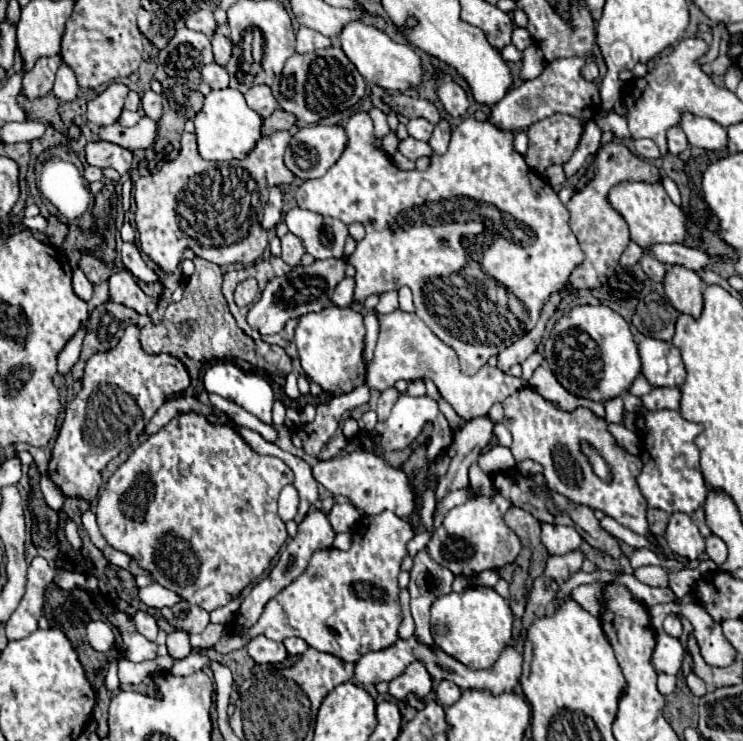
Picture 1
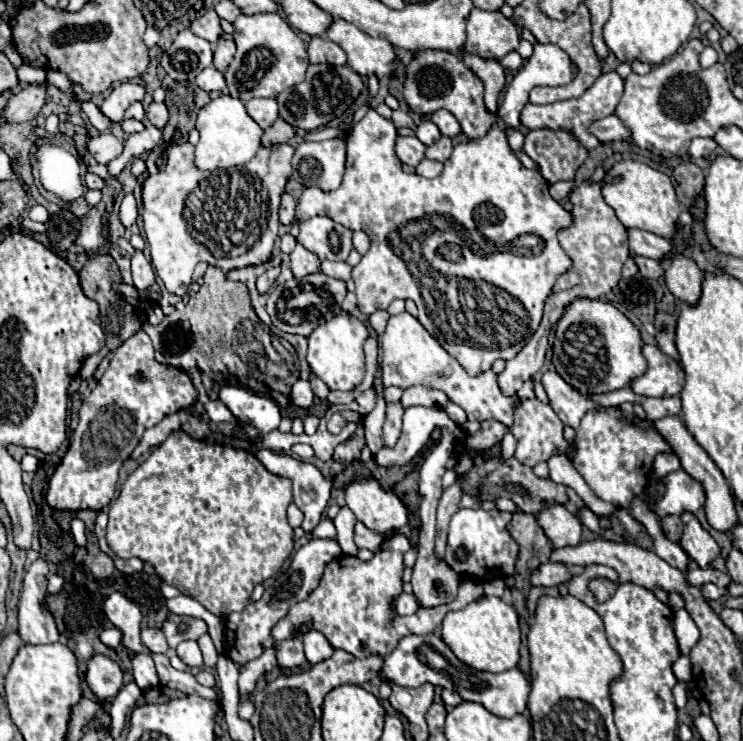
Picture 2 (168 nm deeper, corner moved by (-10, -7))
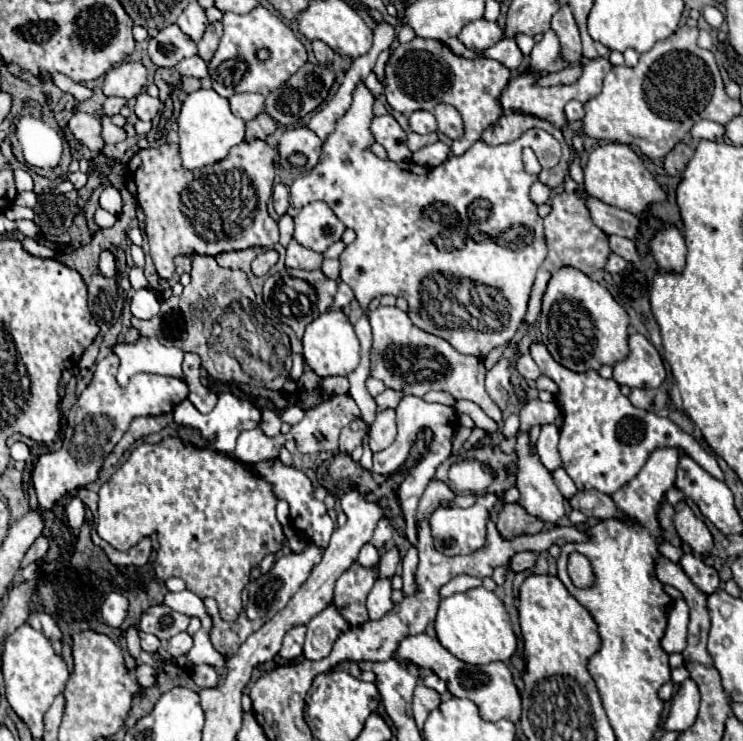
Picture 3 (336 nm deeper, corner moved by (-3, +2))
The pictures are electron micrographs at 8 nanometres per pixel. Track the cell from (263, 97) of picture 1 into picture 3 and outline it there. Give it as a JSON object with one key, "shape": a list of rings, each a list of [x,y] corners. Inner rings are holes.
{"shape":[[[235,94],[229,98],[229,104],[231,112],[245,122],[253,120],[265,110],[265,98],[261,94]]]}

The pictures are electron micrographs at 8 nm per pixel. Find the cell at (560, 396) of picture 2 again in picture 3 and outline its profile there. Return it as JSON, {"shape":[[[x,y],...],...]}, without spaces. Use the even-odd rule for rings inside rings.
{"shape":[[[519,354],[517,358],[515,358],[515,368],[519,370],[519,374],[523,376],[523,378],[539,378],[541,376],[541,372],[537,370],[537,364],[533,362],[533,358],[529,356],[529,354]]]}

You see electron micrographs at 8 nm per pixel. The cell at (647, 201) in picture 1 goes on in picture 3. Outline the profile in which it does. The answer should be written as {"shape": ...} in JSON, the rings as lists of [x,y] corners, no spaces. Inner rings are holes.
{"shape":[[[611,142],[593,148],[583,172],[585,172],[585,190],[591,196],[603,200],[605,204],[627,210],[631,214],[641,214],[643,210],[649,208],[649,204],[663,202],[667,198],[661,186],[651,176],[651,172],[645,168],[643,160],[627,144]]]}

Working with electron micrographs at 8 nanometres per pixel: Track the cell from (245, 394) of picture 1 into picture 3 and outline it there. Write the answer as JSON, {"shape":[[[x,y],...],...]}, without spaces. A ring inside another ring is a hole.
{"shape":[[[223,392],[223,394],[219,394],[217,406],[209,414],[201,414],[188,399],[185,399],[173,410],[173,420],[179,426],[187,426],[187,428],[199,430],[201,436],[207,440],[205,448],[215,450],[215,452],[221,452],[221,454],[233,458],[233,450],[235,450],[237,436],[243,430],[251,430],[251,428],[257,428],[259,426],[261,410],[255,408],[249,400],[241,400],[241,398],[237,398],[237,396],[229,394],[229,392]]]}

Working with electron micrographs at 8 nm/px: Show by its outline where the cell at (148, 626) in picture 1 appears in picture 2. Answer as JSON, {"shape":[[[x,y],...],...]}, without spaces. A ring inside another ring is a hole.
{"shape":[[[144,629],[142,631],[142,641],[152,653],[166,653],[168,651],[166,637],[160,629]]]}

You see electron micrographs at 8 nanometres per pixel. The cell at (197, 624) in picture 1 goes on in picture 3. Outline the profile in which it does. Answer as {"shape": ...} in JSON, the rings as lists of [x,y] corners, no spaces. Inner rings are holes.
{"shape":[[[151,606],[143,612],[139,630],[157,636],[159,640],[169,640],[173,634],[183,632],[189,626],[189,616],[179,612],[169,612],[167,606]]]}

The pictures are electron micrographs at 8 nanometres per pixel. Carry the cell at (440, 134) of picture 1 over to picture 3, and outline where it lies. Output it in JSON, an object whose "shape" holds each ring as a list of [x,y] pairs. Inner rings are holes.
{"shape":[[[415,132],[407,134],[407,148],[411,152],[417,152],[419,148],[433,144],[433,142],[437,142],[437,134],[427,134],[427,136],[421,136],[421,134],[415,134]]]}

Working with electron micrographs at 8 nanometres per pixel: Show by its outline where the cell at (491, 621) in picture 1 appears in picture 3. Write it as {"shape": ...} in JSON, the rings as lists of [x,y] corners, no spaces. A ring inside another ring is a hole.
{"shape":[[[483,586],[443,598],[435,618],[435,632],[441,646],[467,664],[489,664],[495,660],[509,662],[515,652],[515,634],[505,604]]]}

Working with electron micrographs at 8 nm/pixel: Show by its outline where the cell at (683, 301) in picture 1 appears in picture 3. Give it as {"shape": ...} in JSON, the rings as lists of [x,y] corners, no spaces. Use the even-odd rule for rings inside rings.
{"shape":[[[667,226],[659,230],[651,238],[649,248],[659,264],[659,270],[669,272],[669,270],[681,270],[681,266],[685,266],[687,246],[681,232],[675,226]]]}

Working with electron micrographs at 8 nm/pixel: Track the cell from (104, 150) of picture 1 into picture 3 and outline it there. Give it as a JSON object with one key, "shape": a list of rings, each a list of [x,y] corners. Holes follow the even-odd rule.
{"shape":[[[73,112],[71,120],[69,120],[69,130],[89,150],[93,150],[93,152],[103,150],[105,142],[101,138],[101,122],[99,122],[99,118],[95,118],[95,116],[87,114],[87,112]]]}

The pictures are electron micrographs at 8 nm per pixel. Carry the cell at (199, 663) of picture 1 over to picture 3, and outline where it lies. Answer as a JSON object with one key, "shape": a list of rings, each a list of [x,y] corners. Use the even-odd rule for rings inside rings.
{"shape":[[[205,664],[193,668],[193,680],[201,688],[215,688],[219,684],[217,672],[211,666],[205,666]]]}

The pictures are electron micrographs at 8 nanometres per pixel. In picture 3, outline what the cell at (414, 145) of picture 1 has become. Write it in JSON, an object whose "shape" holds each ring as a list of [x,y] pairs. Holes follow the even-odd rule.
{"shape":[[[391,114],[375,116],[371,122],[371,134],[379,144],[385,146],[389,160],[411,160],[411,150],[407,148],[407,132],[397,124]]]}

